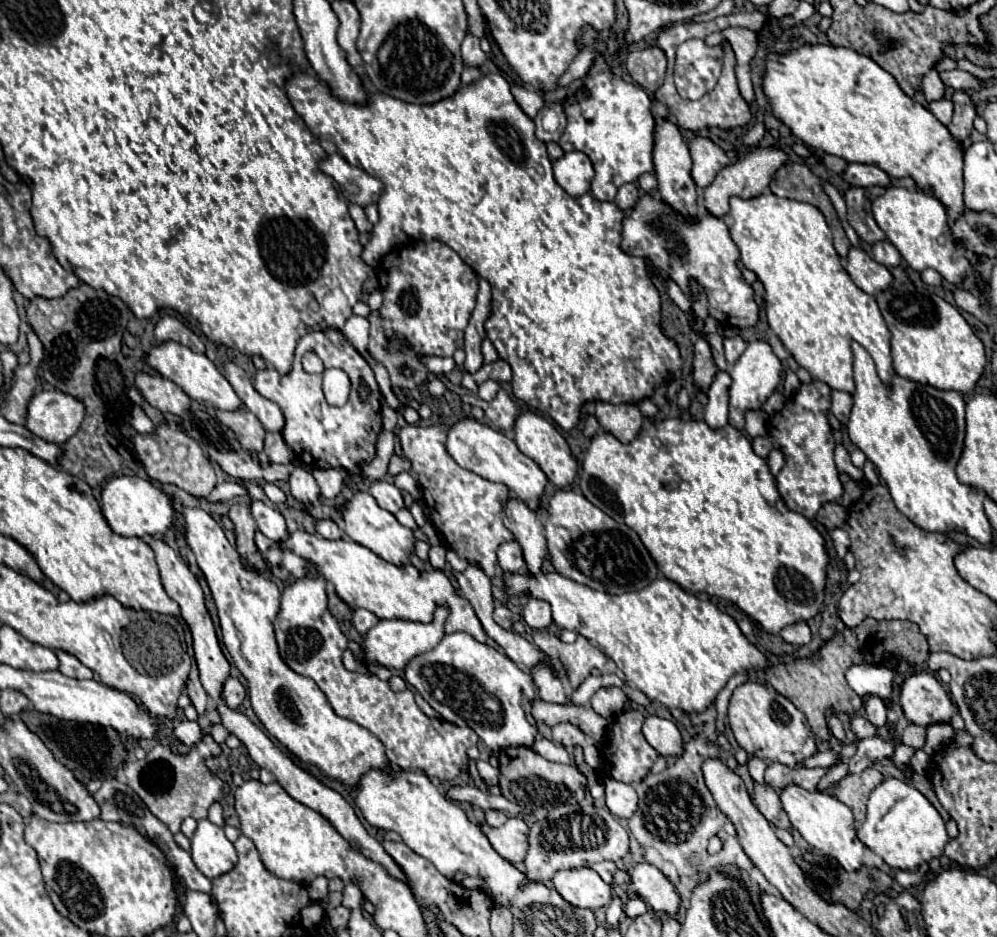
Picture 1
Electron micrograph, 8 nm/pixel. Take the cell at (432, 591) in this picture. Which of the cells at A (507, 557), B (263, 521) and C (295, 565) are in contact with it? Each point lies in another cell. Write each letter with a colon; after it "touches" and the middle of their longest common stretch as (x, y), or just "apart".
A: apart
B: touches (282, 540)
C: touches (295, 553)

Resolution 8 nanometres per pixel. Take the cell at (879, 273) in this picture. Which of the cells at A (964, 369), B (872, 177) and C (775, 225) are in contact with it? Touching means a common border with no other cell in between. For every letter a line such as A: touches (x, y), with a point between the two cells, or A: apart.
A: touches (883, 290)
B: apart
C: touches (854, 282)

